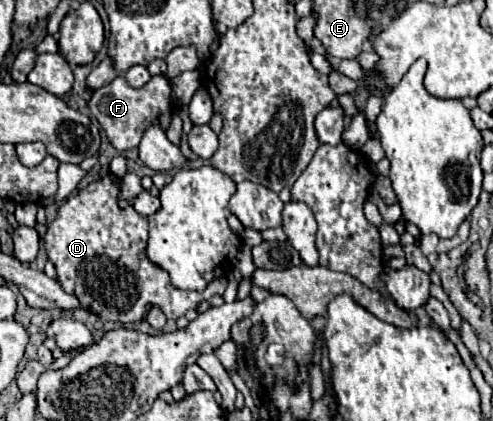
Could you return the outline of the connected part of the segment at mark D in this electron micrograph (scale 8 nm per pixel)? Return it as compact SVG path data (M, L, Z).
M103 168L101 178L81 188L75 196L69 196L59 206L57 218L47 226L47 234L43 236L47 258L55 264L57 280L65 292L77 294L77 298L85 302L83 308L99 314L103 320L117 320L123 324L145 320L149 304L161 306L167 318L177 320L201 300L209 300L215 294L223 296L227 278L211 282L201 294L173 290L165 270L153 266L153 262L145 258L145 242L149 236L145 216L133 210L133 202L121 210L117 206L117 196L119 180Z

